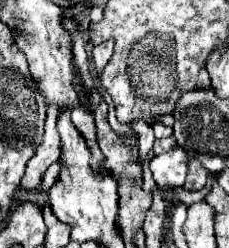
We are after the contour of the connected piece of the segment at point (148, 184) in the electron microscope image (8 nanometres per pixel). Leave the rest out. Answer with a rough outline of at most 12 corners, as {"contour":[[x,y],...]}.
{"contour":[[151,150],[142,167],[142,188],[152,194],[156,188],[154,178],[150,176],[150,160],[155,156]]}

